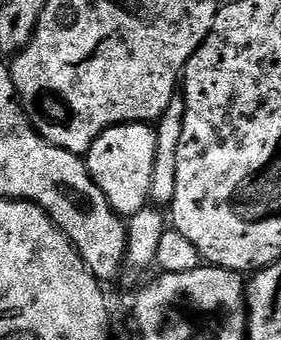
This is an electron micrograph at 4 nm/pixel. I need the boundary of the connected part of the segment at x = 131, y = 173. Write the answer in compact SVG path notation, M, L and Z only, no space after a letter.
M147 123L114 125L112 129L106 129L85 154L89 175L95 180L97 187L101 189L105 199L111 204L111 210L124 219L132 217L137 211L148 208L151 199L149 183L153 183L153 163L156 159L157 135L155 129Z

